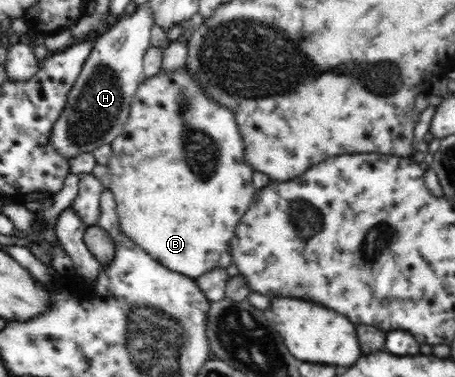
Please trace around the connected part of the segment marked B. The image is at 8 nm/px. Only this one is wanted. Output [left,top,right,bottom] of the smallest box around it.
[107,66,256,279]

